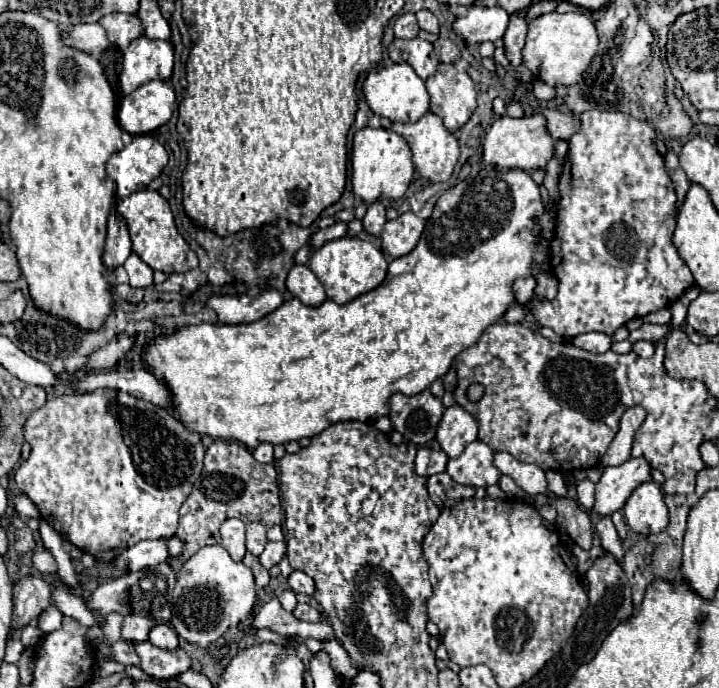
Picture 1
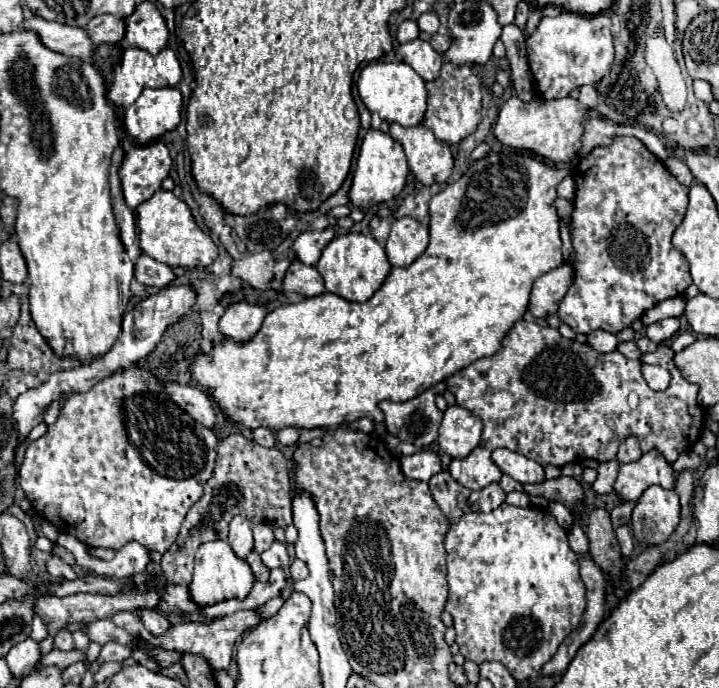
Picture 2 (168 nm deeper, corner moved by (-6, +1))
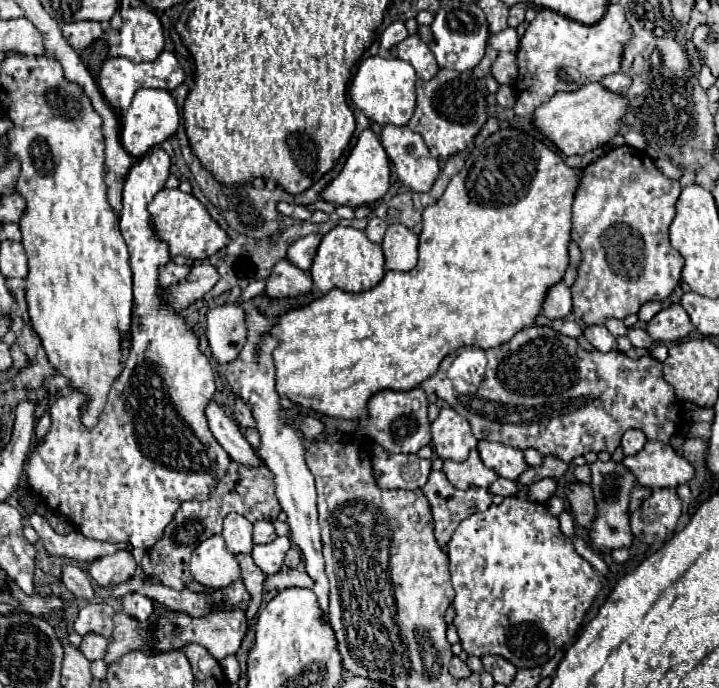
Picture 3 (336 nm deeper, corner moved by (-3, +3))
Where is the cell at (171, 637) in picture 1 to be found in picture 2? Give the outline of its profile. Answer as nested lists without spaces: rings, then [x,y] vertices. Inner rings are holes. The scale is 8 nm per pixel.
[[[141,608],[141,620],[143,620],[145,628],[155,636],[161,636],[171,626],[167,616],[161,614],[157,608]]]

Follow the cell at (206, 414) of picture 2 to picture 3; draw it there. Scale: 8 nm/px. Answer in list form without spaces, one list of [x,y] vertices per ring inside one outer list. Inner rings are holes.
[[[214,400],[206,406],[204,414],[206,414],[208,428],[212,430],[214,438],[228,452],[228,456],[232,460],[246,464],[246,466],[258,466],[260,464],[260,458],[256,456],[256,452],[250,448],[250,444],[242,436],[238,424],[232,422]]]

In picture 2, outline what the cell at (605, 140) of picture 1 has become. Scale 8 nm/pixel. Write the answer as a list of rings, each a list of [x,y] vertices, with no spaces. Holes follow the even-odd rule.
[[[615,138],[607,148],[595,148],[577,164],[573,178],[575,230],[571,240],[577,262],[573,266],[573,284],[563,298],[557,316],[561,322],[569,324],[575,332],[581,334],[591,334],[595,330],[619,334],[623,328],[629,328],[633,320],[641,318],[643,312],[667,298],[683,296],[685,288],[693,284],[687,258],[671,244],[671,236],[687,212],[689,188],[677,182],[677,178],[669,174],[663,162],[659,162],[637,138]]]

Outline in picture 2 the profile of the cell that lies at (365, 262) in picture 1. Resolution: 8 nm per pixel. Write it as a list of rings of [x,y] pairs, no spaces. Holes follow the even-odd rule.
[[[349,232],[343,236],[335,236],[327,244],[327,248],[323,250],[315,268],[323,276],[327,292],[339,294],[351,302],[367,302],[379,290],[383,280],[387,278],[391,264],[387,260],[385,248],[375,238]]]

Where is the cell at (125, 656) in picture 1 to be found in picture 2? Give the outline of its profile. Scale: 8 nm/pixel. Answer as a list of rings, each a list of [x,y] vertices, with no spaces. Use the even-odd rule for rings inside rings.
[[[107,642],[107,644],[103,644],[97,662],[99,664],[105,664],[105,662],[121,662],[121,660],[125,660],[129,656],[131,656],[131,648],[129,646],[123,646],[123,644],[117,644],[117,642]]]

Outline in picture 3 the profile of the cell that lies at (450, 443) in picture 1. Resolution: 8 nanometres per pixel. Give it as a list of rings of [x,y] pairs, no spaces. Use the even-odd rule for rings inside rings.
[[[442,408],[440,416],[432,422],[432,444],[436,454],[446,460],[464,462],[478,440],[474,438],[470,424],[452,408]]]

